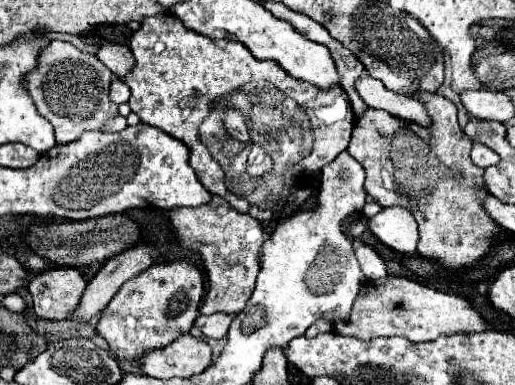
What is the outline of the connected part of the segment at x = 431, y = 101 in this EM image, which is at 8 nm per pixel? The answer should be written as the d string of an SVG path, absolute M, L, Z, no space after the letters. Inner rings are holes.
M419 92L415 96L431 116L429 126L405 122L385 110L367 108L355 122L349 154L361 162L367 172L365 192L383 208L407 208L419 224L417 250L425 258L437 260L445 268L471 266L497 236L499 226L491 224L483 212L483 168L471 164L471 140L463 136L457 124L457 106L437 92Z

